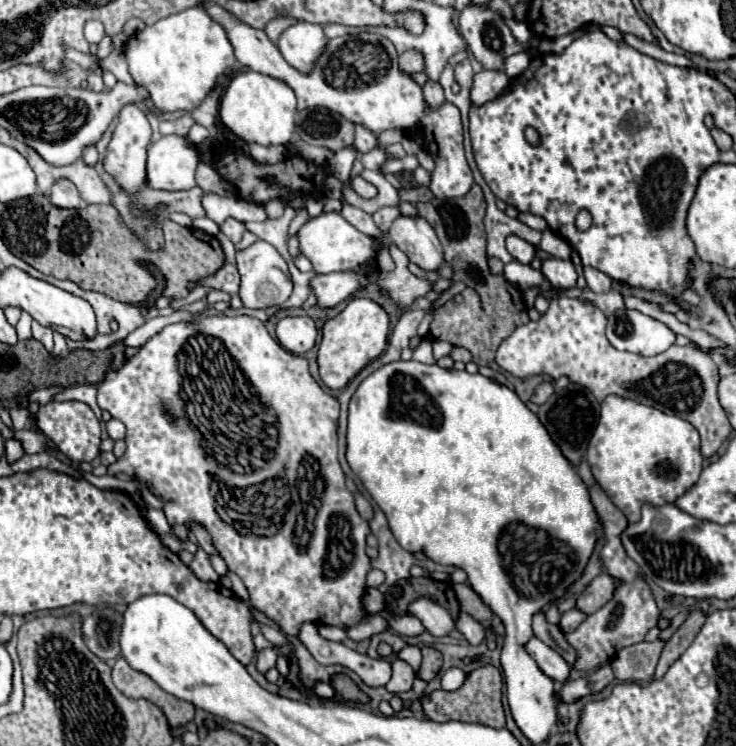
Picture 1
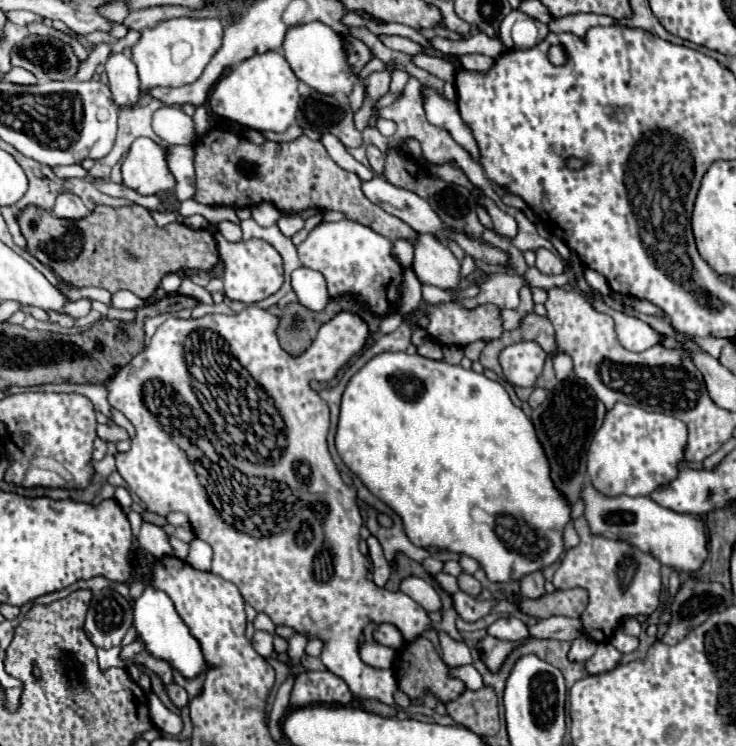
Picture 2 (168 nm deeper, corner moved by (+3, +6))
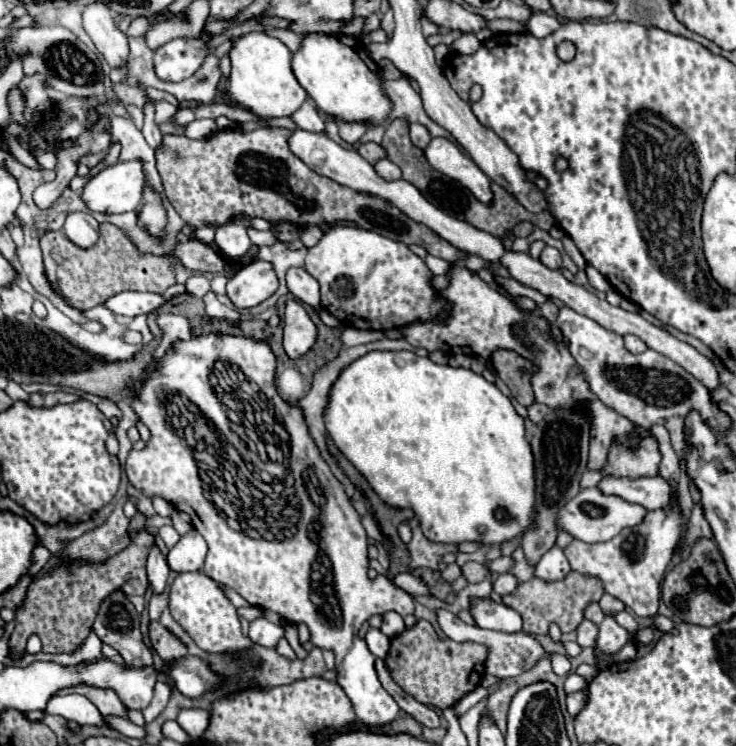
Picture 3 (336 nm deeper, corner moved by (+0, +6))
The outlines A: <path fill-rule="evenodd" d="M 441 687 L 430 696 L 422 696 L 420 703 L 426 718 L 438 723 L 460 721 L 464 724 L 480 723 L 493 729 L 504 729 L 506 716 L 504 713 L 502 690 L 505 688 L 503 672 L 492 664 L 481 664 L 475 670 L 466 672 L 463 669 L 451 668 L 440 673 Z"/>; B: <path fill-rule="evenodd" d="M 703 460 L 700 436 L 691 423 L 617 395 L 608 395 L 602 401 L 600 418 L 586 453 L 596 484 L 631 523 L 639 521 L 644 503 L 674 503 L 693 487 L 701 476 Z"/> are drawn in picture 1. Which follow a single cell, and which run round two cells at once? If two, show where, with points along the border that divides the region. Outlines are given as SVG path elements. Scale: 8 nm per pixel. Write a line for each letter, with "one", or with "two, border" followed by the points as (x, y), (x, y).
A: two, border (468, 672), (464, 682), (455, 690), (444, 690), (442, 687)
B: one

